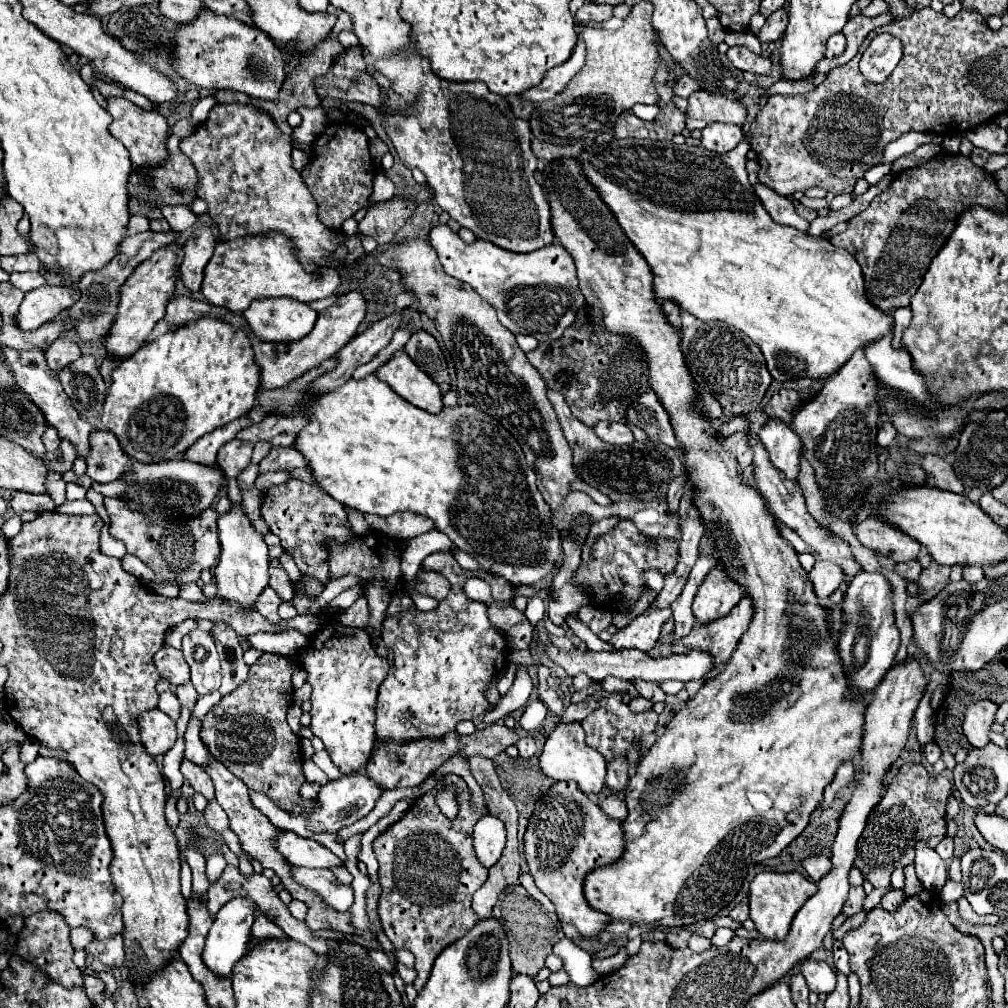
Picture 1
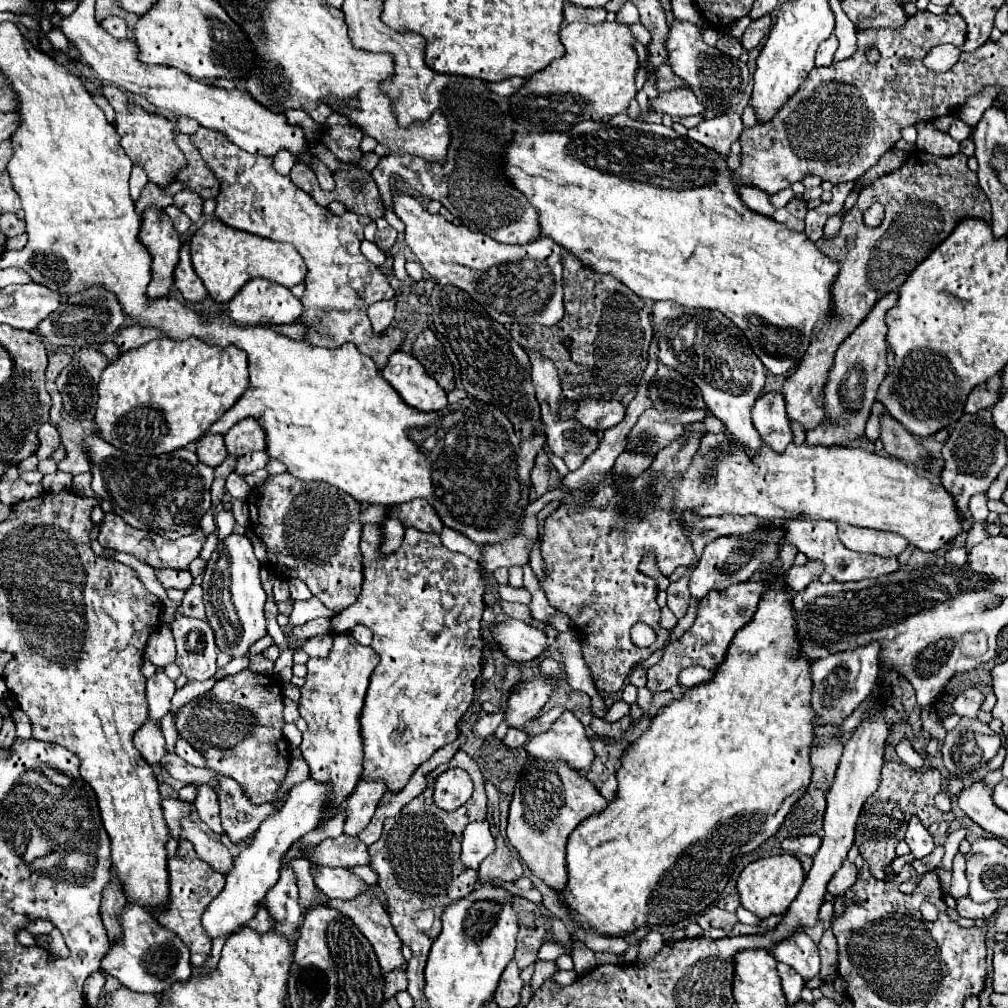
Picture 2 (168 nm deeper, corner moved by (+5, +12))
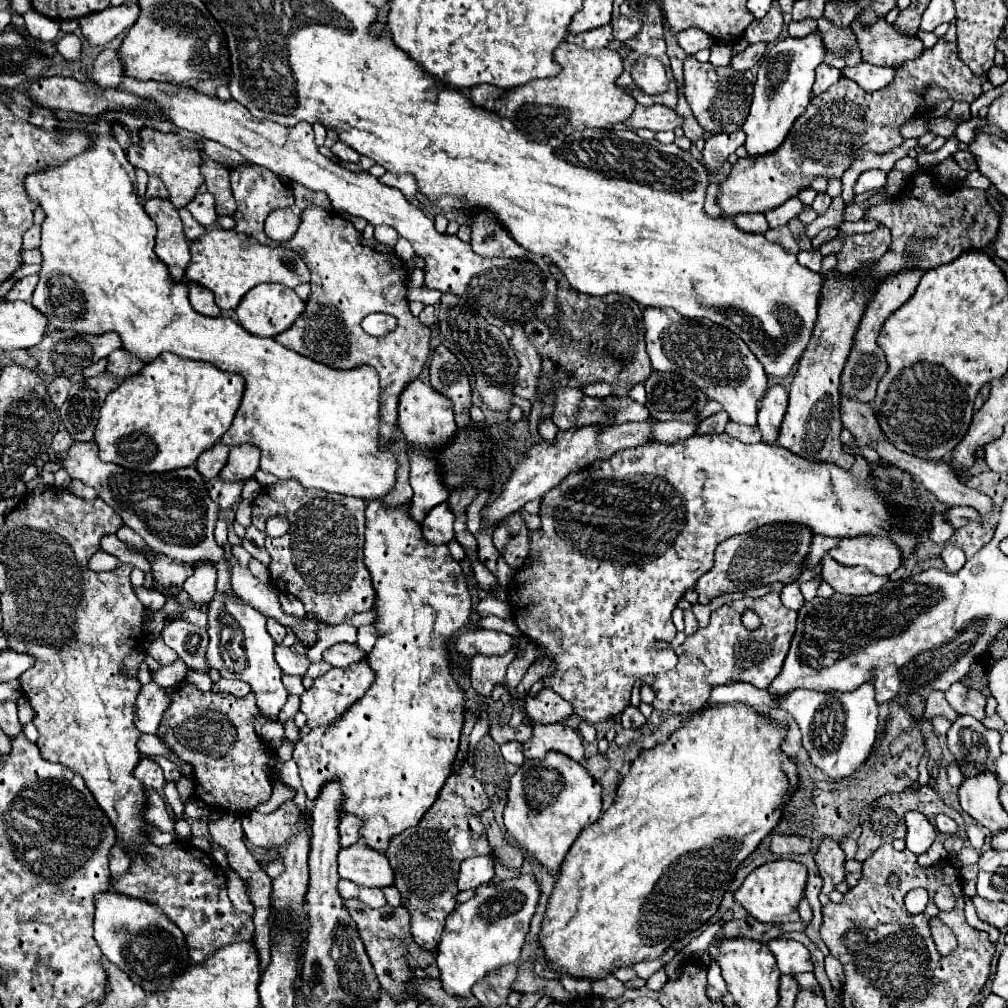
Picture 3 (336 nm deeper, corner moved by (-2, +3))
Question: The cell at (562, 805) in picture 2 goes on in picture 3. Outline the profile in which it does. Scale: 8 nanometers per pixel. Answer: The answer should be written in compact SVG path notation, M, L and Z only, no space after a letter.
M549 752L543 760L527 760L511 778L507 792L509 802L503 812L507 834L543 870L557 874L579 832L601 816L601 792L601 784L565 754Z

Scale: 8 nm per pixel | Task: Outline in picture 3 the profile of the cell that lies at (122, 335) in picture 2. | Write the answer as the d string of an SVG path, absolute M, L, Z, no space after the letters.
M115 350L107 356L109 364L107 364L107 372L115 374L117 380L125 380L133 374L137 374L145 362L141 362L141 358L133 358L133 354L125 354L125 350Z

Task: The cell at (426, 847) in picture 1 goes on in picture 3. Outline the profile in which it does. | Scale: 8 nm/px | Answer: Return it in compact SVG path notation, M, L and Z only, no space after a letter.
M465 762L465 766L457 774L451 774L447 778L445 786L441 788L441 794L437 796L437 802L423 814L421 822L413 828L407 828L405 832L393 836L389 842L389 848L385 850L385 856L387 856L389 864L393 866L395 886L403 896L403 908L407 908L411 914L411 934L423 950L429 950L429 952L437 950L445 918L459 904L457 902L457 894L459 894L457 874L459 874L461 862L469 856L479 856L479 854L491 852L489 850L491 846L489 846L487 834L485 834L485 826L481 824L481 814L489 806L491 806L491 800L485 794L485 788L481 786L481 782L477 782L473 768Z

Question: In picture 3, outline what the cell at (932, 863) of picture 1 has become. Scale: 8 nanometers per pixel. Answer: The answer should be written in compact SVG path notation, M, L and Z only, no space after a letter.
M909 812L905 814L905 824L907 824L907 850L913 854L925 854L929 846L935 840L935 826L921 814L921 812Z

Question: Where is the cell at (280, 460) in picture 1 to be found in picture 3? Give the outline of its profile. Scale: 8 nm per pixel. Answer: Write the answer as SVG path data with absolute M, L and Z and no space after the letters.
M221 478L207 480L207 488L209 488L211 498L213 498L223 510L225 510L225 508L231 508L231 506L241 498L243 486L245 486L245 482L225 482L225 480L221 480Z

